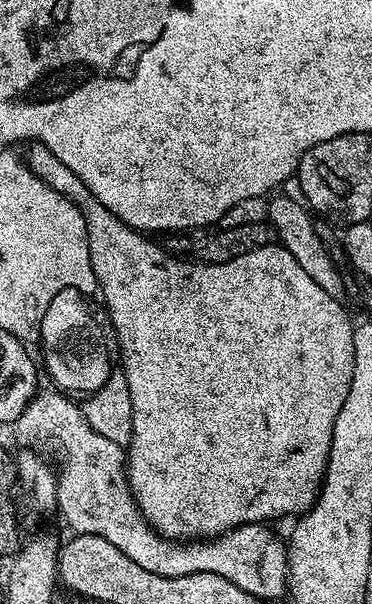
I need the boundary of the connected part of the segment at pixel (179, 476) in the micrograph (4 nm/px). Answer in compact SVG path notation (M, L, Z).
M32 142L27 147L26 161L29 168L34 172L34 176L43 179L48 186L54 188L56 192L62 196L66 196L66 200L70 200L84 214L86 220L86 240L90 244L90 264L94 268L94 276L96 277L96 285L98 287L99 297L104 297L102 301L103 309L107 310L108 318L112 322L112 327L116 333L116 339L120 345L119 365L122 367L122 372L126 376L126 384L130 384L130 408L132 409L132 439L128 441L126 447L126 469L128 471L128 487L132 490L132 499L136 501L136 507L142 512L142 516L148 521L148 525L152 529L157 530L164 538L173 540L207 540L216 538L219 534L225 534L227 530L237 530L240 526L249 526L252 522L261 524L271 523L271 518L284 518L287 514L299 516L305 513L316 502L316 496L320 493L321 485L324 481L324 470L328 467L328 457L330 456L330 444L332 443L332 433L334 432L334 420L338 416L338 412L342 412L342 404L346 404L346 392L350 392L350 380L354 376L354 322L348 319L348 314L343 310L341 299L330 296L330 292L325 292L319 284L314 284L314 280L310 280L310 276L302 269L302 264L298 264L298 260L294 260L294 256L290 256L290 252L286 252L286 248L279 244L271 246L256 246L253 250L247 250L242 256L234 256L225 262L202 262L193 260L193 262L183 262L180 258L175 258L172 254L167 254L162 247L156 242L151 242L147 233L135 230L132 226L127 226L122 220L118 220L118 216L114 216L114 212L110 212L110 208L106 208L102 204L98 204L98 200L92 197L90 188L86 188L86 184L82 184L82 180L78 180L78 176L74 176L74 172L70 172L70 168L66 168L66 164L62 164L62 160L58 160L58 156L54 156L54 152L50 152L50 148L46 148L41 142Z

